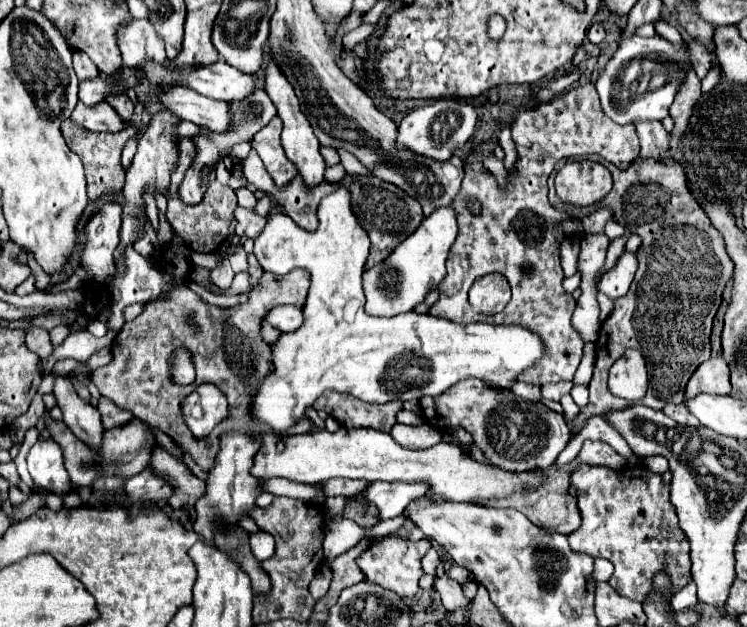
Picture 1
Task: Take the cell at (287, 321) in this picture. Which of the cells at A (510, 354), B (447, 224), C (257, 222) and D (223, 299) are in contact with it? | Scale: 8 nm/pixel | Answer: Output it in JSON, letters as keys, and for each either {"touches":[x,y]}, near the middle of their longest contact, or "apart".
{"A":{"touches":[298,326]},"B":"apart","C":"apart","D":"apart"}

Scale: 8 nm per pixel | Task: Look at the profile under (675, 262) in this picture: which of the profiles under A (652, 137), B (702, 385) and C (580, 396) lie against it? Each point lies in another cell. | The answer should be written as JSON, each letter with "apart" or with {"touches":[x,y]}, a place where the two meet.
{"A":{"touches":[654,157]},"B":{"touches":[692,374]},"C":{"touches":[588,398]}}

